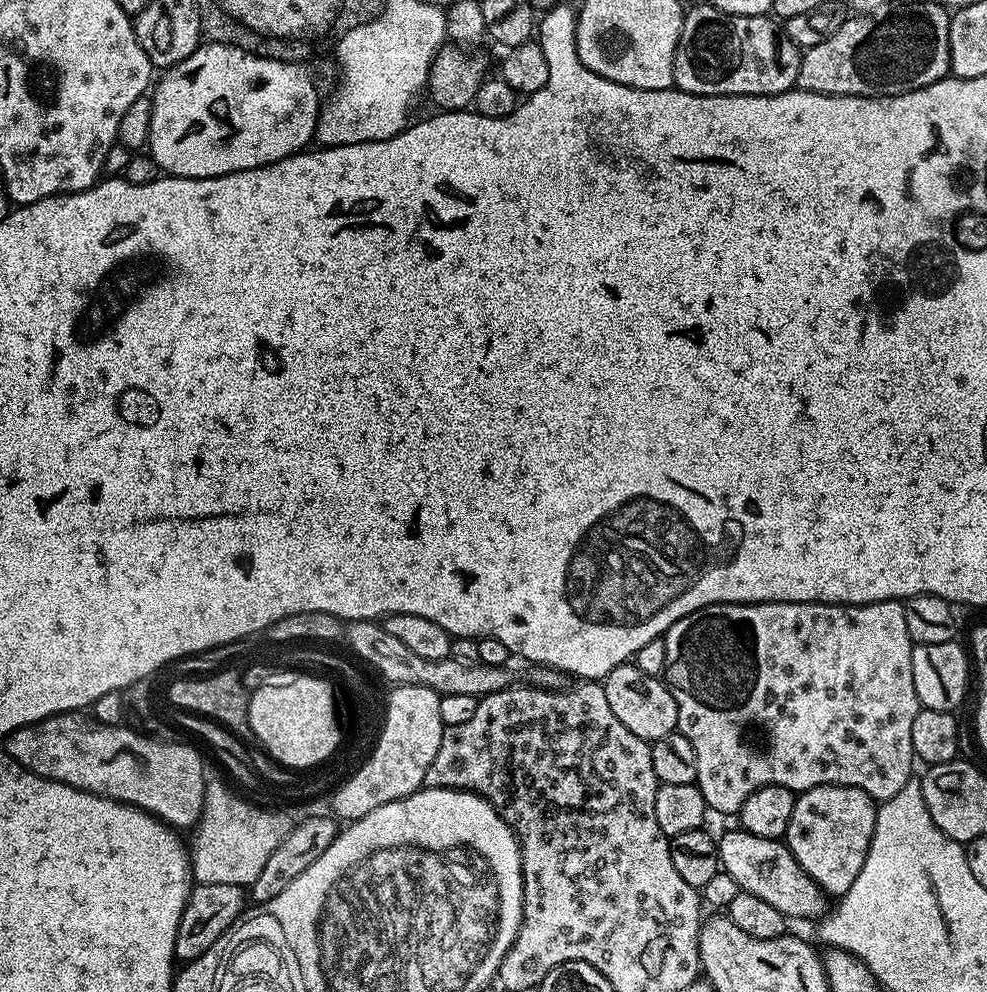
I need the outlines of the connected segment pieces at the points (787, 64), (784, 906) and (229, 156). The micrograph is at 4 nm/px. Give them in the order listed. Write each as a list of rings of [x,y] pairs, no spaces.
[[[700,2],[697,8],[689,7],[685,11],[672,79],[681,92],[699,96],[776,96],[796,88],[801,55],[802,48],[788,37],[771,15],[731,16],[729,12],[720,12],[714,6]]]
[[[743,830],[728,832],[724,837],[719,837],[718,855],[721,869],[730,874],[734,882],[738,882],[741,892],[749,892],[754,894],[754,898],[762,898],[762,902],[770,902],[770,906],[774,906],[774,910],[784,917],[816,922],[829,915],[828,893],[815,884],[802,866],[798,866],[783,839],[758,838]]]
[[[201,43],[188,57],[183,58],[182,61],[177,62],[172,67],[163,69],[161,76],[164,77],[161,80],[159,77],[151,89],[152,109],[150,110],[146,148],[152,157],[152,161],[159,166],[161,173],[201,180],[202,178],[225,176],[231,172],[241,172],[242,170],[273,164],[282,158],[294,156],[297,152],[307,149],[313,143],[316,135],[316,119],[320,116],[322,95],[320,96],[319,90],[316,89],[316,80],[312,77],[311,70],[304,67],[308,66],[305,66],[303,63],[291,64],[285,60],[271,60],[265,56],[256,56],[252,52],[244,52],[241,48],[235,48],[229,44]]]

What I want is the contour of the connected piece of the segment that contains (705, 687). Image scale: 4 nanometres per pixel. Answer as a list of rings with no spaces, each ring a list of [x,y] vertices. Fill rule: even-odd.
[[[880,600],[876,604],[791,604],[790,602],[770,602],[769,604],[711,604],[705,608],[700,608],[697,612],[691,612],[683,616],[674,626],[670,626],[664,633],[664,645],[666,646],[666,666],[664,667],[663,679],[672,692],[674,702],[678,706],[677,729],[686,738],[690,738],[690,746],[694,746],[694,754],[698,754],[698,774],[696,775],[696,787],[699,788],[705,805],[716,812],[739,813],[740,807],[760,788],[765,788],[773,784],[789,788],[794,793],[802,793],[811,788],[817,788],[823,784],[837,784],[838,786],[850,786],[862,790],[867,796],[871,796],[877,802],[883,802],[894,798],[902,786],[906,786],[908,780],[913,779],[912,772],[913,750],[912,741],[908,739],[908,731],[914,727],[914,718],[920,713],[921,706],[918,702],[918,694],[914,694],[914,670],[910,670],[910,658],[914,647],[910,638],[910,630],[906,630],[906,614],[904,605],[899,600]]]

